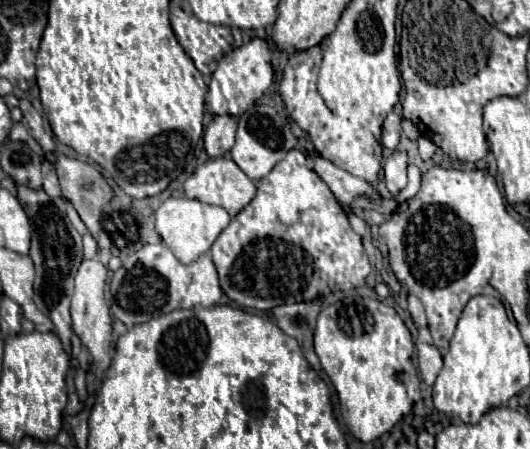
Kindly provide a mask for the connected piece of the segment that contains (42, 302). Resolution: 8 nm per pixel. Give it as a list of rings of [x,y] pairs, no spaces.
[[[18,187],[18,199],[32,223],[32,247],[30,259],[36,267],[36,281],[34,281],[34,303],[36,307],[48,315],[54,323],[56,335],[60,337],[64,349],[70,353],[70,335],[72,335],[72,321],[70,321],[70,295],[72,295],[72,277],[82,261],[82,237],[78,241],[72,237],[72,223],[66,217],[66,199],[50,197],[42,189],[34,191],[28,187]]]

